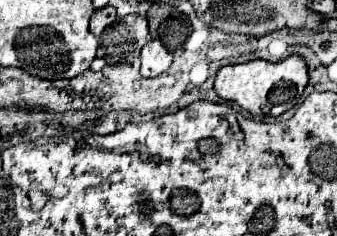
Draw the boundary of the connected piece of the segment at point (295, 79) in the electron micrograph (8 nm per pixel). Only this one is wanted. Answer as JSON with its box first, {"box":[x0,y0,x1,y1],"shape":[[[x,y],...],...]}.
{"box":[214,56,308,116],"shape":[[[290,56],[282,62],[252,60],[246,64],[224,66],[216,72],[214,90],[220,98],[236,102],[240,108],[258,116],[280,116],[286,110],[294,108],[308,84],[306,62],[298,56]]]}

